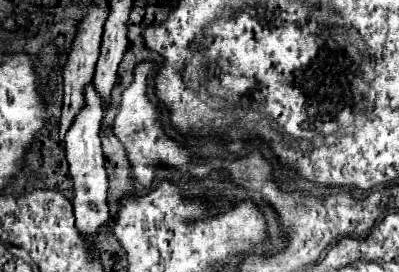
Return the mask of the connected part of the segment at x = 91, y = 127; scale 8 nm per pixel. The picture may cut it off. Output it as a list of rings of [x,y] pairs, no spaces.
[[[94,82],[84,86],[84,108],[76,114],[72,126],[68,128],[64,136],[64,148],[66,148],[66,160],[70,164],[70,176],[74,180],[74,216],[76,226],[88,240],[94,242],[94,234],[98,226],[102,226],[108,220],[108,204],[106,204],[106,190],[108,190],[108,174],[104,168],[104,154],[100,148],[100,128],[104,118],[104,102],[94,88]]]

